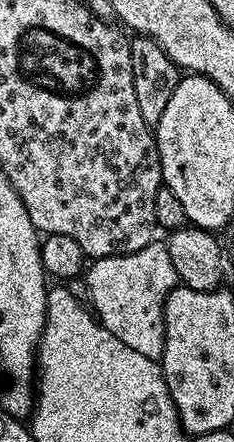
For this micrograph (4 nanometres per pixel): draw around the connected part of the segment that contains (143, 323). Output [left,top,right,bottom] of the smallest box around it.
[87,243,178,361]

